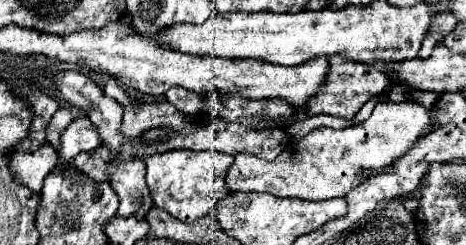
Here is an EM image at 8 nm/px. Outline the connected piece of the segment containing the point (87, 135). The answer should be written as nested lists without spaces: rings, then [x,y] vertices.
[[[80,117],[62,131],[58,155],[60,161],[70,163],[80,151],[92,151],[96,147],[100,147],[100,139],[94,125],[88,121],[88,117]]]

